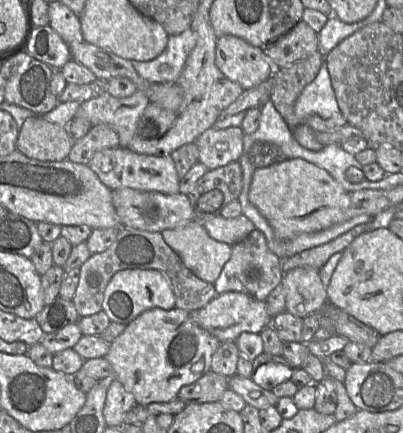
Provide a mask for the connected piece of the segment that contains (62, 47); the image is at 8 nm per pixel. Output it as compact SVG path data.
M50 25L35 28L27 52L55 70L60 70L72 59L69 45Z

